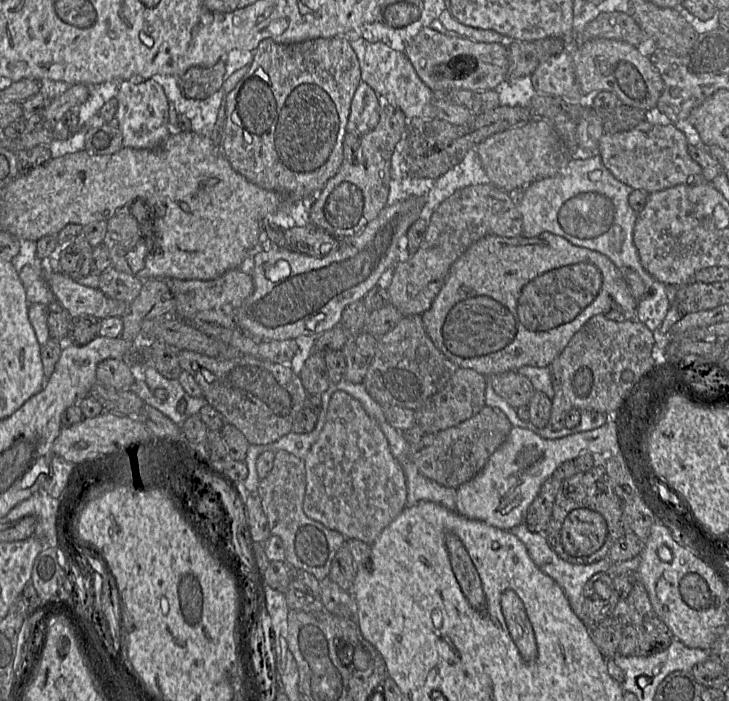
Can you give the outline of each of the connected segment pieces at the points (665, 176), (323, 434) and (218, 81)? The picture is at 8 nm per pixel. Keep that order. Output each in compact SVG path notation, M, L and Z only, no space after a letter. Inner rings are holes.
M647 121L631 130L604 133L599 140L597 154L604 166L620 182L633 190L653 193L677 185L699 185L707 182L701 167L689 155L689 145L699 145L698 135L683 125L656 125Z
M338 390L332 395L325 425L308 451L304 463L305 514L347 539L358 539L372 545L380 533L406 508L407 481L403 468L392 455L388 440L376 420L367 414L360 401L345 391Z
M225 60L210 67L194 66L178 77L181 93L188 99L203 100L216 93L224 82Z

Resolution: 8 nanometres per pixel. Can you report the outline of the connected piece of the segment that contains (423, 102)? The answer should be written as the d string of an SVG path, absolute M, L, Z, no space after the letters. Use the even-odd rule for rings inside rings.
M363 38L350 41L361 71L361 81L367 83L383 100L403 111L408 120L412 118L435 119L433 92L423 83L404 52L396 51L382 42L369 42Z

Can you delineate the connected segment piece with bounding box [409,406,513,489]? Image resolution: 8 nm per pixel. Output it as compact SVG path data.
M484 406L478 414L454 427L427 433L419 442L409 443L409 458L426 478L457 489L484 468L492 454L507 439L512 427L501 409Z

